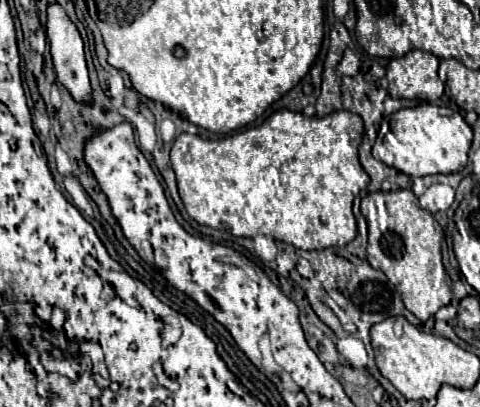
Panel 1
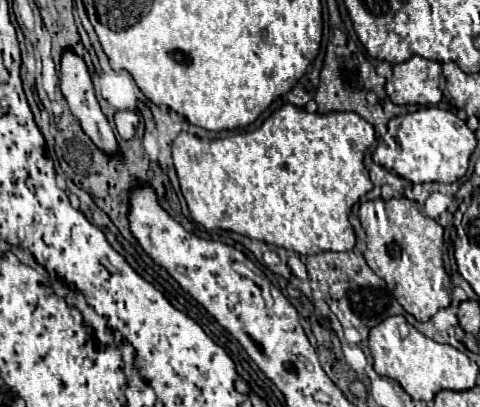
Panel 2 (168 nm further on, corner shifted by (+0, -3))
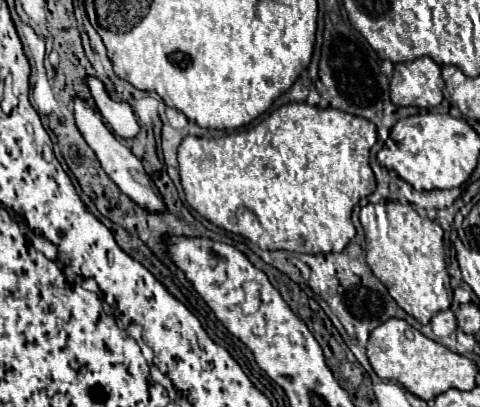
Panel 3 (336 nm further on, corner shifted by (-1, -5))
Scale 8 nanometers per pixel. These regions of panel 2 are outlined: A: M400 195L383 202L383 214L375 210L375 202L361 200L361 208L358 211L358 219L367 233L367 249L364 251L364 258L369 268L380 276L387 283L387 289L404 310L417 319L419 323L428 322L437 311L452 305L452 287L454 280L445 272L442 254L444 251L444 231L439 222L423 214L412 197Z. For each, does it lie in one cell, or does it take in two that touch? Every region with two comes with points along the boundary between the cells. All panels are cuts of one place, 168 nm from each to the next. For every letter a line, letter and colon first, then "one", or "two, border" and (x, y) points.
A: one

